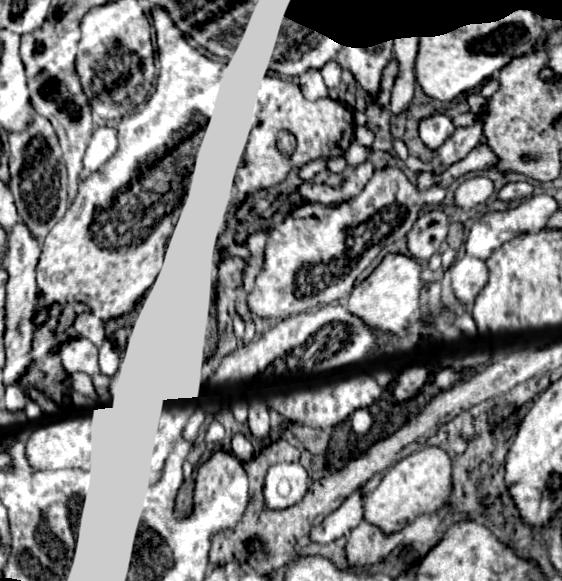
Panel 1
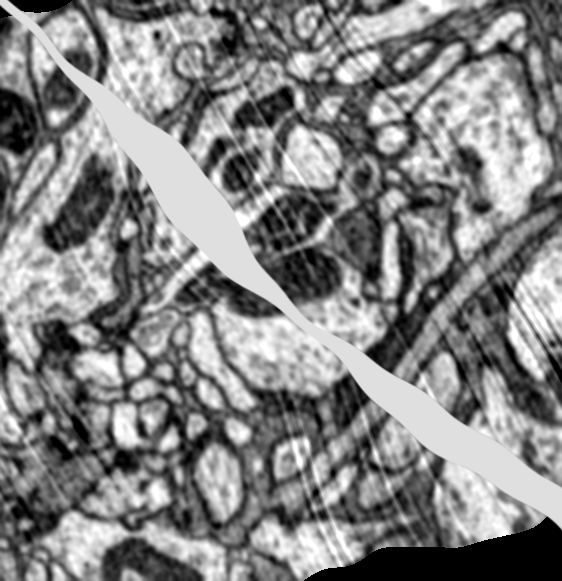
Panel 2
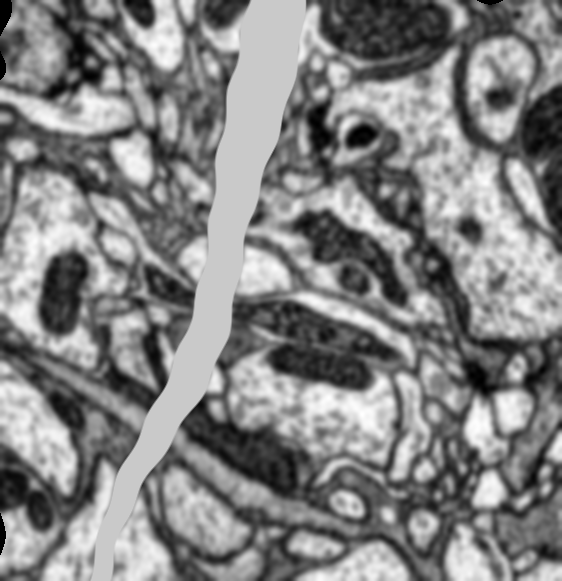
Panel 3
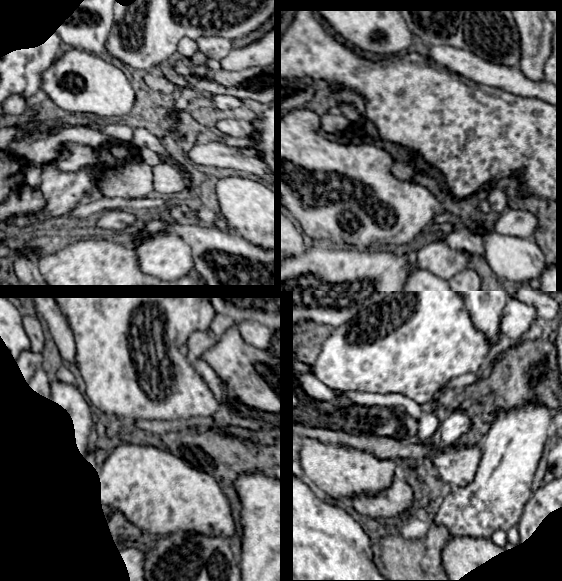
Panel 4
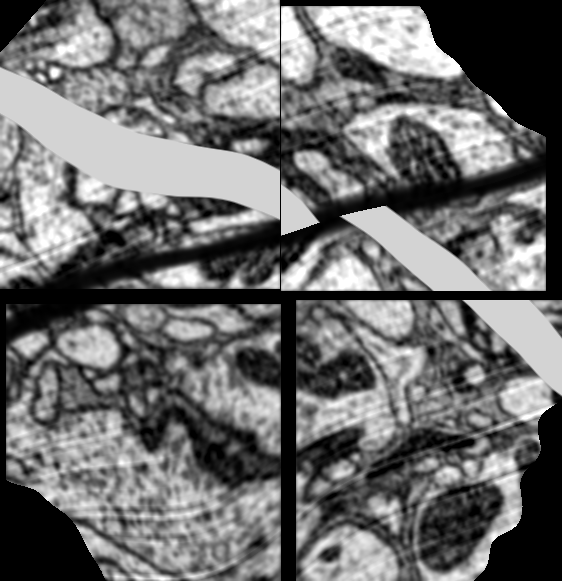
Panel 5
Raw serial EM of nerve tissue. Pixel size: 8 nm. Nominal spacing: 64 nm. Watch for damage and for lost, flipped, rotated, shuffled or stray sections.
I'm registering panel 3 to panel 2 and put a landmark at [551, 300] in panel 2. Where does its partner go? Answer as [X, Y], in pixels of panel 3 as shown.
[28, 432]

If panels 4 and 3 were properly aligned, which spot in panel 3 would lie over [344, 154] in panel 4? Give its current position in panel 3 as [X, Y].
[386, 222]

